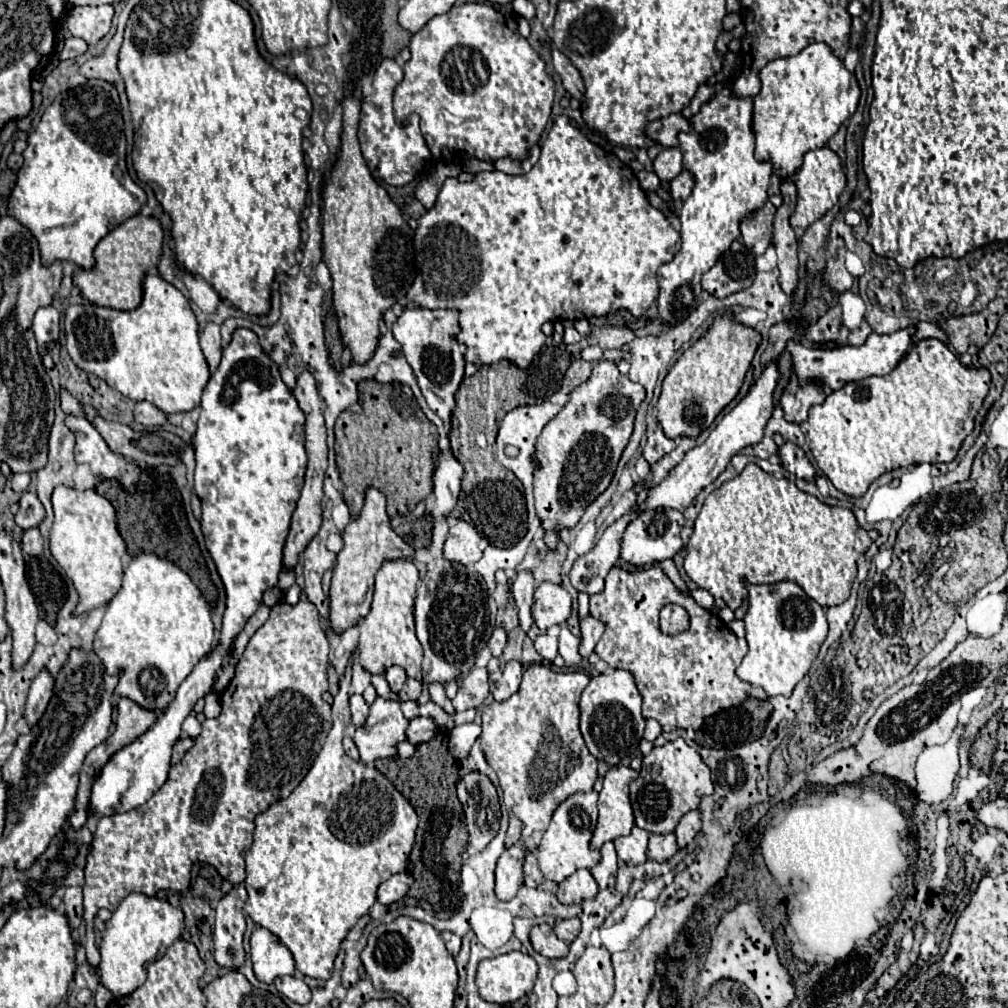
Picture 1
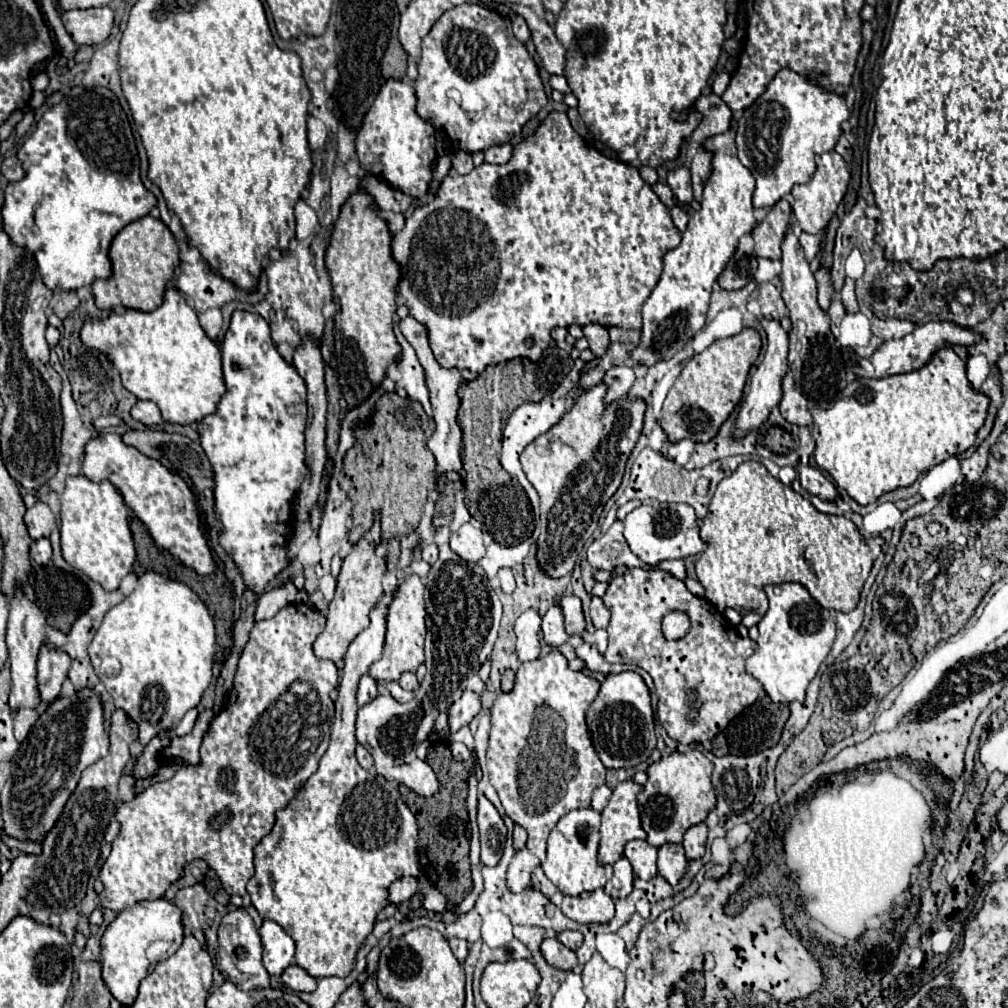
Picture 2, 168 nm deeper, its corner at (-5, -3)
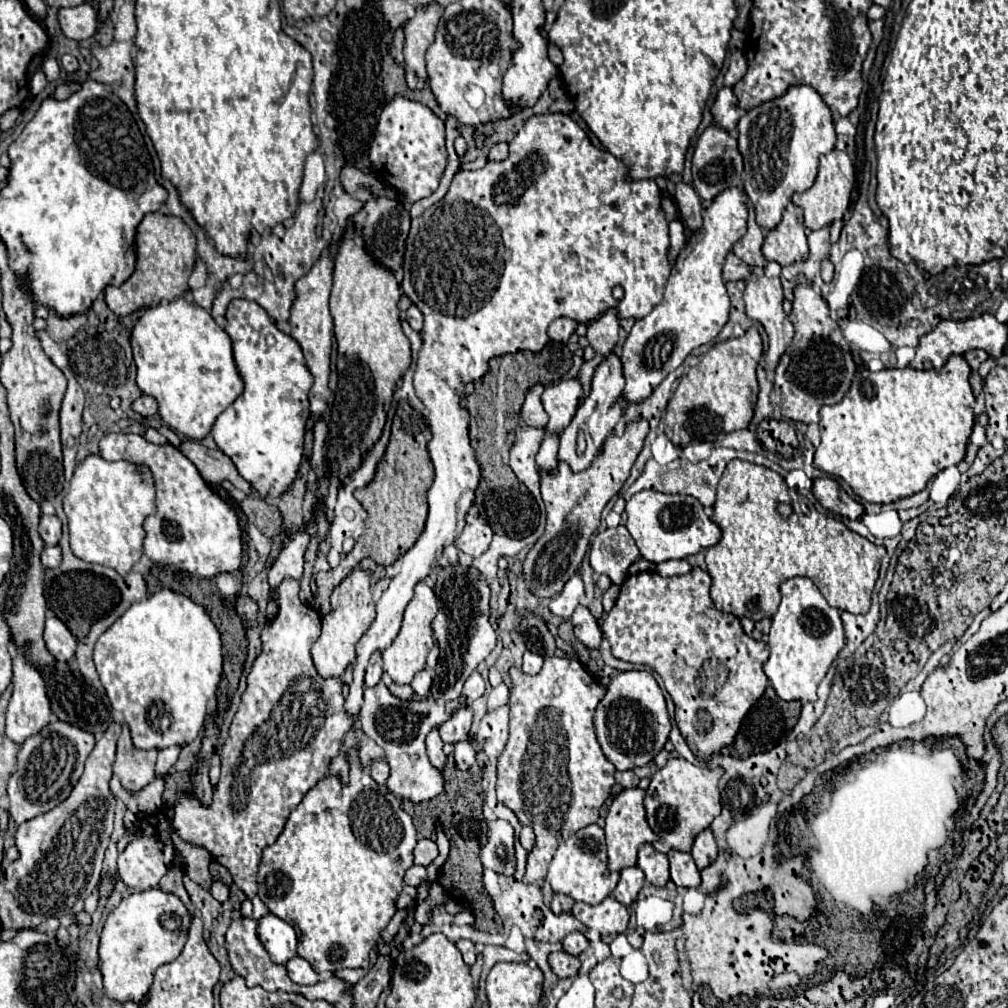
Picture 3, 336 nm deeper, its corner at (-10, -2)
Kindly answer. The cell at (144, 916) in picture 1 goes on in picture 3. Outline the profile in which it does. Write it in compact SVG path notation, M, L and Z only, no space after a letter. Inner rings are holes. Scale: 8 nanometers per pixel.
M148 888L126 896L114 908L102 928L98 948L98 968L104 978L106 994L124 1004L128 1000L140 1002L150 986L158 966L170 964L182 952L190 928L190 914L182 900L160 888Z

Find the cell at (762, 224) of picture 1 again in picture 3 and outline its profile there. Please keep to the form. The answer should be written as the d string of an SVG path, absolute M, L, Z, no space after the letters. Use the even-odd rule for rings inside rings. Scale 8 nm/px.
M786 206L782 222L768 232L762 244L762 254L766 260L774 260L780 266L788 266L808 258L808 240L798 206Z

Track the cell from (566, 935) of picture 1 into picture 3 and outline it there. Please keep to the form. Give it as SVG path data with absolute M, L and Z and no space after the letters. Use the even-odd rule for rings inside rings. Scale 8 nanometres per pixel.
M572 932L562 940L562 946L564 946L564 952L568 952L572 956L578 956L580 952L584 952L588 948L588 940L582 932Z

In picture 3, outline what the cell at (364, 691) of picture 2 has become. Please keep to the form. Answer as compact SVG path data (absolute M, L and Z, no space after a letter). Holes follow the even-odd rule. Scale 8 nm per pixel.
M382 652L372 654L368 668L366 668L366 686L376 686L382 676Z

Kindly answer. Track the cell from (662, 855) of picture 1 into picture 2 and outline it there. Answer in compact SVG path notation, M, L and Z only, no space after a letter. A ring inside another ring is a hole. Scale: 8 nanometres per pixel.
M665 843L663 847L659 847L657 869L659 869L659 875L665 877L671 885L679 883L679 879L685 873L685 867L687 867L687 857L683 851L683 845Z

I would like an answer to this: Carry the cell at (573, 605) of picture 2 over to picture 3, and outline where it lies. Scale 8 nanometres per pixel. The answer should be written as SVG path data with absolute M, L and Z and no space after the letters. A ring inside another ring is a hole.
M578 606L576 612L572 614L570 622L572 622L572 626L574 626L574 636L576 636L586 648L590 648L590 650L600 648L602 630L600 630L596 618L590 614L588 608Z

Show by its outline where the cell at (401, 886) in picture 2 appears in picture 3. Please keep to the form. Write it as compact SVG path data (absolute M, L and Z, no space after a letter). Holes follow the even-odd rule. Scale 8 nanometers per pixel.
M410 866L406 870L406 876L404 876L404 884L410 884L410 886L420 886L422 882L426 880L426 868L424 866Z

